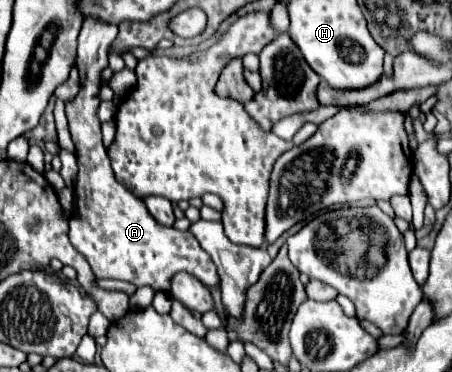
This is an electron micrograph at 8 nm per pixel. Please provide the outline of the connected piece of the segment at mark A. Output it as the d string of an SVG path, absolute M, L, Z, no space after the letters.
M88 17L78 35L76 67L80 73L80 91L66 103L66 117L76 147L78 173L74 184L76 211L70 215L70 243L80 251L98 279L124 279L136 287L150 285L156 291L170 291L170 279L178 271L198 277L206 287L218 285L218 273L212 257L200 247L190 231L162 227L148 215L144 201L124 189L110 167L108 151L102 143L102 123L98 119L102 71L108 67L108 47L118 35L116 25L104 25Z

